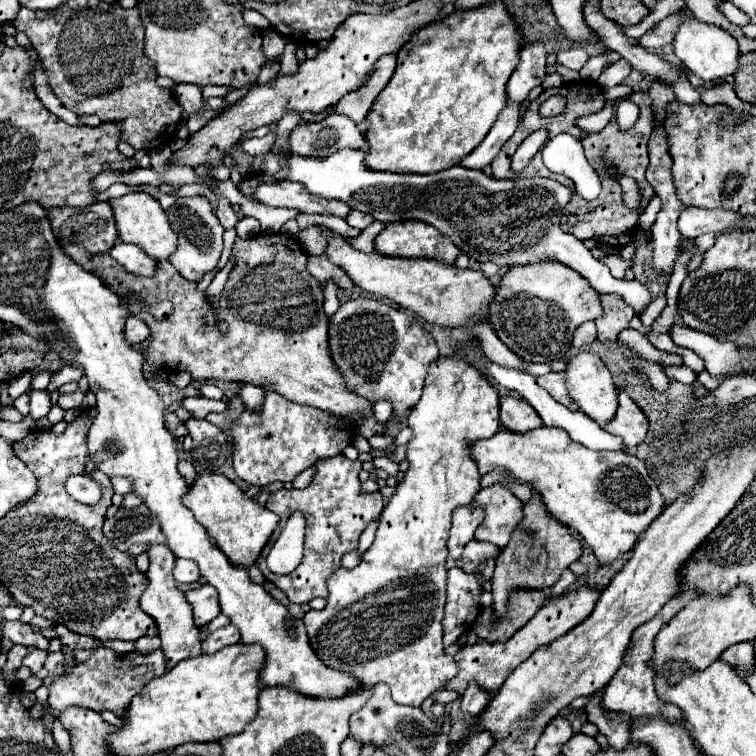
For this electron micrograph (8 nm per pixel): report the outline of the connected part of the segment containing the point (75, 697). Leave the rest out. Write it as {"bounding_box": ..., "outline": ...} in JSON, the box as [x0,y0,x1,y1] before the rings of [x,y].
{"bounding_box":[49,644,165,716],"outline":[[[97,644],[93,654],[85,662],[73,662],[73,666],[65,666],[63,662],[55,668],[55,676],[49,688],[49,706],[55,710],[65,710],[69,706],[89,708],[93,712],[111,710],[115,716],[125,716],[125,708],[129,708],[129,700],[145,688],[145,684],[157,676],[165,674],[165,656],[161,650],[153,650],[149,654],[117,654],[103,644]]]}

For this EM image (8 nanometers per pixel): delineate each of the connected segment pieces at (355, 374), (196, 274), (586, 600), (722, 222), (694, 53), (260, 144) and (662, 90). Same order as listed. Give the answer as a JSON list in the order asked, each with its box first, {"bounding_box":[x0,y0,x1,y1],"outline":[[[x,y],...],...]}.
[{"bounding_box":[329,298,439,422],"outline":[[[355,298],[341,304],[329,324],[333,362],[345,376],[347,388],[371,402],[389,398],[393,402],[391,422],[401,422],[421,398],[427,366],[437,360],[439,350],[431,334],[415,314],[397,310],[375,298]]]},{"bounding_box":[167,198,223,282],"outline":[[[179,198],[169,210],[167,210],[169,222],[173,230],[179,236],[179,248],[169,258],[169,262],[177,268],[177,272],[193,282],[199,282],[207,272],[213,272],[219,264],[221,252],[223,252],[223,228],[213,214],[213,208],[209,200],[205,198]]]},{"bounding_box":[447,586,599,694],"outline":[[[579,586],[559,598],[551,598],[549,604],[545,604],[513,638],[509,638],[507,642],[487,642],[481,640],[473,646],[463,646],[459,654],[455,654],[455,662],[459,664],[459,674],[447,682],[447,690],[457,690],[457,692],[465,692],[465,688],[469,686],[469,682],[477,682],[481,688],[485,688],[487,692],[495,694],[503,682],[507,680],[507,676],[521,664],[525,662],[535,650],[539,650],[541,646],[547,646],[549,642],[557,640],[559,636],[567,634],[571,628],[575,628],[577,624],[581,624],[589,612],[595,608],[597,600],[599,600],[599,590],[595,586]]]},{"bounding_box":[679,208,753,238],"outline":[[[685,208],[679,216],[679,232],[683,238],[697,238],[707,232],[723,232],[743,220],[751,220],[753,216],[737,216],[737,212],[729,210],[705,210],[705,208]]]},{"bounding_box":[675,20,739,82],"outline":[[[683,20],[683,24],[677,30],[675,36],[675,54],[677,58],[701,80],[711,82],[715,78],[727,78],[733,76],[739,68],[739,44],[737,40],[725,32],[723,28],[705,24],[705,22],[697,22],[697,20]]]},{"bounding_box":[243,124,275,156],"outline":[[[275,124],[271,126],[273,130],[265,136],[265,138],[249,138],[243,142],[243,150],[249,154],[249,156],[257,156],[261,152],[269,152],[273,142],[275,142]]]},{"bounding_box":[649,84,675,122],"outline":[[[651,84],[649,96],[651,96],[651,100],[653,100],[655,120],[663,122],[665,116],[667,116],[667,106],[669,106],[669,102],[675,100],[673,88],[669,88],[669,84]]]}]

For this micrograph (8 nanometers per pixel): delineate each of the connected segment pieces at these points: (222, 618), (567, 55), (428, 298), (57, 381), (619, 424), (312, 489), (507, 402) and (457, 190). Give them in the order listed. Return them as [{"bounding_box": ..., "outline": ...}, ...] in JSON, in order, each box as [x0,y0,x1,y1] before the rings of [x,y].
[{"bounding_box":[200,614,230,641],"outline":[[[219,614],[219,616],[217,616],[217,618],[215,618],[214,620],[212,620],[209,624],[207,624],[207,630],[205,630],[205,632],[203,632],[203,634],[200,634],[200,638],[202,641],[205,640],[205,638],[207,638],[207,636],[209,636],[209,634],[211,634],[211,632],[222,628],[226,625],[228,625],[230,623],[230,620],[227,616],[225,616],[224,614]]]},{"bounding_box":[557,48,589,66],"outline":[[[571,48],[571,50],[557,52],[557,60],[563,66],[585,66],[585,62],[589,60],[589,54],[585,48]]]},{"bounding_box":[325,232,495,328],"outline":[[[331,232],[333,238],[329,238],[327,250],[325,254],[329,256],[329,260],[333,264],[339,264],[351,278],[353,282],[363,288],[365,292],[373,294],[373,296],[385,296],[389,300],[393,300],[395,304],[419,314],[421,318],[425,318],[431,324],[443,326],[443,328],[465,328],[465,324],[473,324],[473,320],[485,320],[489,322],[489,300],[493,300],[495,296],[495,286],[489,282],[489,278],[483,276],[483,272],[475,272],[475,270],[457,270],[455,266],[445,266],[437,260],[421,260],[421,258],[413,258],[413,260],[403,260],[403,258],[389,258],[383,254],[363,254],[359,250],[355,250],[343,236],[339,236],[337,232]]]},{"bounding_box":[49,366,83,392],"outline":[[[65,366],[65,368],[61,368],[59,372],[55,372],[55,376],[51,378],[51,384],[49,384],[49,392],[53,392],[53,390],[57,390],[57,388],[61,388],[63,384],[69,384],[69,382],[79,382],[81,380],[81,376],[83,376],[83,372],[81,372],[81,368],[75,368],[75,366]]]},{"bounding_box":[603,392,649,450],"outline":[[[619,392],[619,410],[617,416],[603,426],[607,432],[621,436],[627,448],[635,450],[647,436],[649,420],[643,416],[641,408],[627,396],[627,392]]]},{"bounding_box":[257,454,383,604],"outline":[[[343,454],[329,458],[329,460],[319,460],[315,464],[317,474],[313,478],[313,482],[305,488],[305,490],[277,490],[269,496],[267,500],[267,510],[281,514],[281,524],[285,524],[289,520],[289,516],[293,512],[301,512],[305,516],[305,530],[307,530],[307,546],[305,546],[305,556],[303,562],[287,576],[277,576],[271,574],[265,558],[273,546],[273,542],[279,538],[279,530],[277,528],[269,540],[269,544],[263,548],[259,560],[257,560],[257,568],[263,572],[263,576],[273,582],[277,588],[281,588],[287,598],[295,604],[307,604],[313,598],[327,598],[327,578],[339,568],[341,556],[345,552],[353,552],[359,544],[359,536],[361,532],[367,528],[367,524],[371,520],[377,520],[383,512],[383,496],[381,492],[375,494],[361,494],[359,492],[359,470],[361,470],[361,462],[359,460],[349,460]]]},{"bounding_box":[501,396,543,432],"outline":[[[515,396],[501,398],[501,424],[513,432],[529,432],[543,426],[537,412],[523,400]]]},{"bounding_box":[287,150,651,314],"outline":[[[339,150],[339,152],[335,152],[335,154],[329,156],[329,158],[303,158],[303,156],[295,156],[295,154],[291,154],[291,156],[289,156],[289,162],[287,162],[287,178],[293,180],[293,182],[303,182],[303,184],[307,186],[307,190],[313,192],[313,194],[317,194],[317,196],[323,196],[323,198],[329,198],[329,200],[331,200],[331,198],[337,198],[337,200],[349,204],[353,210],[367,212],[367,214],[371,214],[375,220],[385,222],[385,224],[389,224],[389,222],[399,222],[399,220],[421,220],[421,222],[427,222],[427,224],[435,226],[441,234],[445,234],[447,238],[451,238],[451,242],[453,242],[461,252],[465,252],[467,256],[471,256],[471,258],[477,260],[477,262],[495,262],[497,266],[525,266],[525,264],[537,264],[537,262],[541,262],[541,260],[555,260],[555,262],[567,264],[569,268],[573,268],[575,272],[579,272],[583,278],[587,278],[589,284],[591,284],[599,294],[617,294],[617,296],[621,296],[621,298],[623,298],[623,300],[633,308],[635,314],[645,312],[647,306],[651,304],[651,292],[647,290],[647,286],[643,286],[641,282],[635,282],[635,280],[617,280],[617,278],[613,278],[611,272],[609,272],[609,268],[607,268],[605,264],[601,264],[601,260],[593,258],[591,250],[585,246],[583,240],[579,240],[579,238],[575,238],[573,234],[561,230],[561,218],[563,218],[561,210],[563,210],[563,206],[565,206],[565,204],[571,200],[571,196],[573,196],[573,190],[569,190],[569,188],[563,186],[561,182],[551,180],[551,178],[515,178],[515,180],[497,180],[497,178],[487,176],[485,172],[477,172],[477,170],[461,168],[461,166],[453,166],[453,168],[447,168],[447,170],[441,170],[441,172],[435,172],[435,174],[393,174],[393,172],[373,172],[373,170],[367,170],[367,168],[365,168],[363,158],[365,158],[365,152],[363,152],[363,150]]]}]

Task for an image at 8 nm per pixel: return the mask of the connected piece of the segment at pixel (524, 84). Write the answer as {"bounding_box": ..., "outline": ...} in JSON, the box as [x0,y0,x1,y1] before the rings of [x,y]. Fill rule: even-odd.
{"bounding_box":[507,42,547,102],"outline":[[[529,42],[519,52],[519,64],[507,82],[507,96],[511,102],[525,102],[531,88],[539,86],[547,72],[545,72],[547,52],[541,42]]]}

